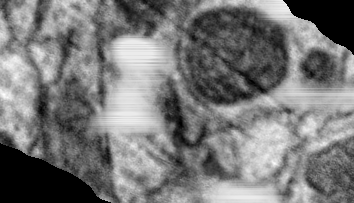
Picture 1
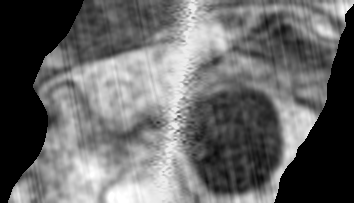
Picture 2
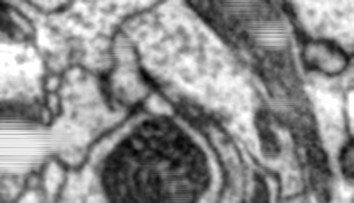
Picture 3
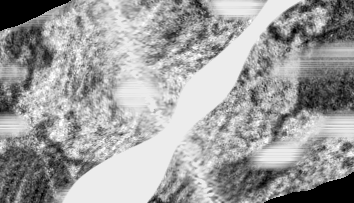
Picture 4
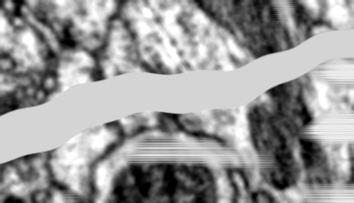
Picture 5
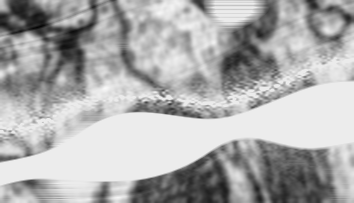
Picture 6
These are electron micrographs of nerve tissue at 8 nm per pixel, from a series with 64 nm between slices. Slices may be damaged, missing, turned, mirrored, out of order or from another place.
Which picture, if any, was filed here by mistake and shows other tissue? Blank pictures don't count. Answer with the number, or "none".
4

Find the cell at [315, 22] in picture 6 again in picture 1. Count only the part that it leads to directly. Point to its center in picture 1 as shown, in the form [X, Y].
[47, 56]

